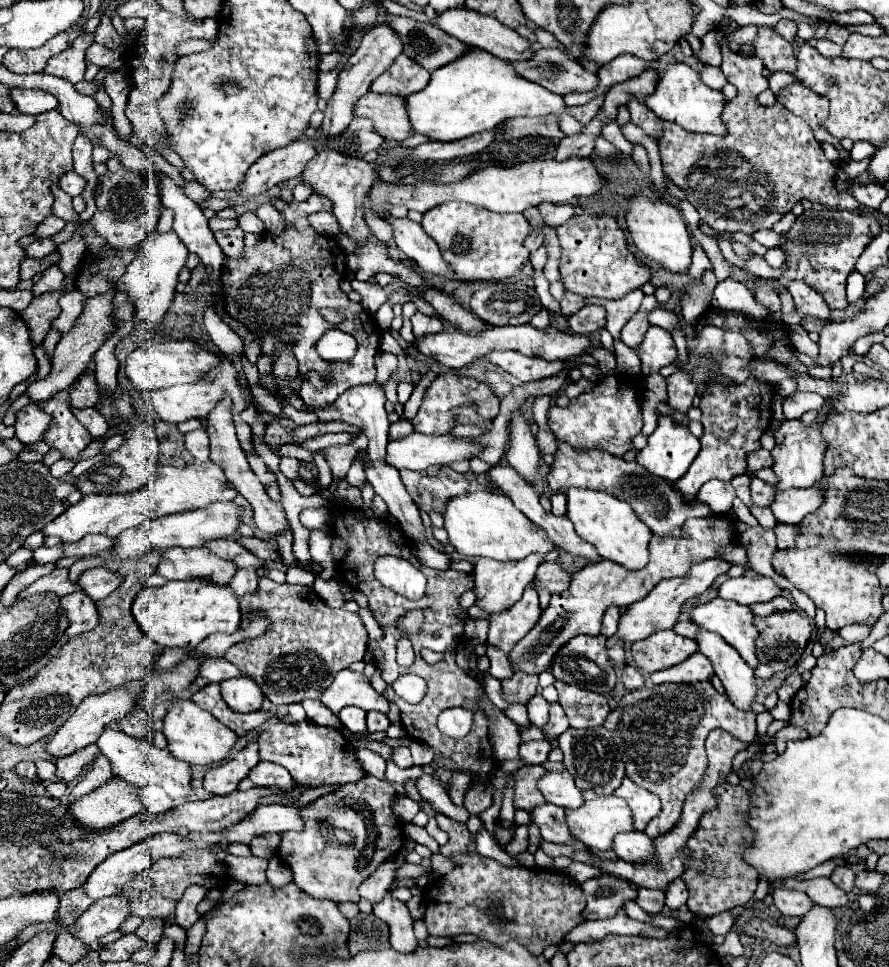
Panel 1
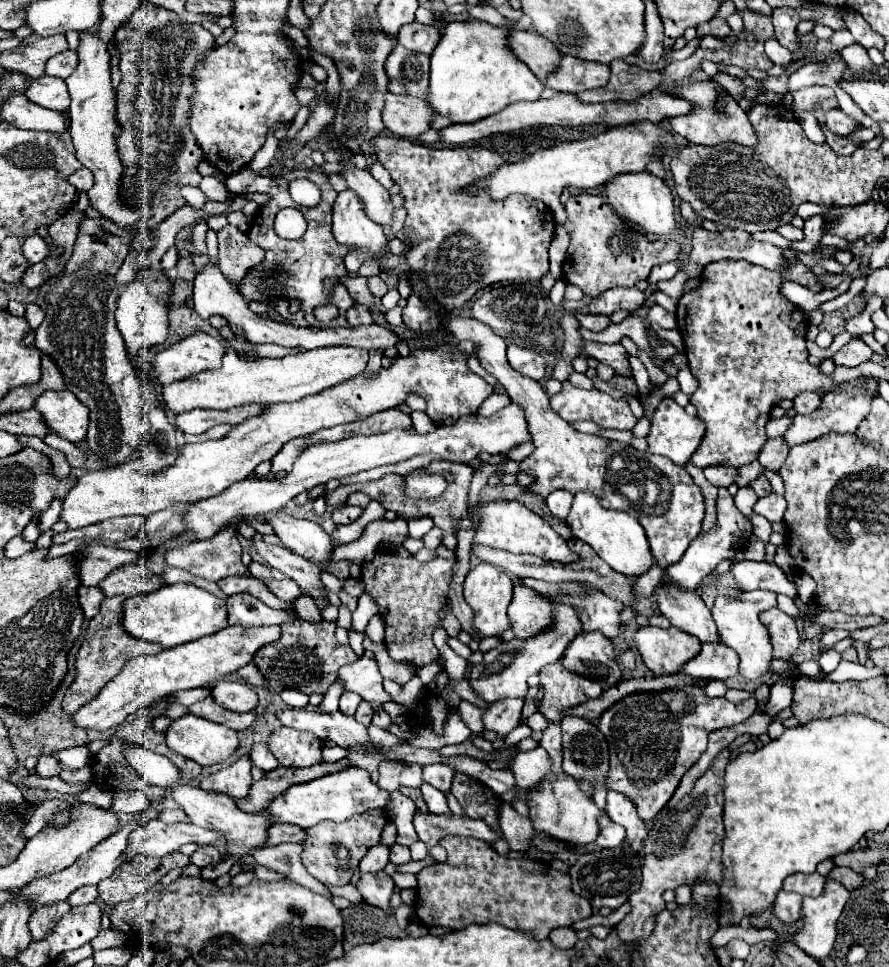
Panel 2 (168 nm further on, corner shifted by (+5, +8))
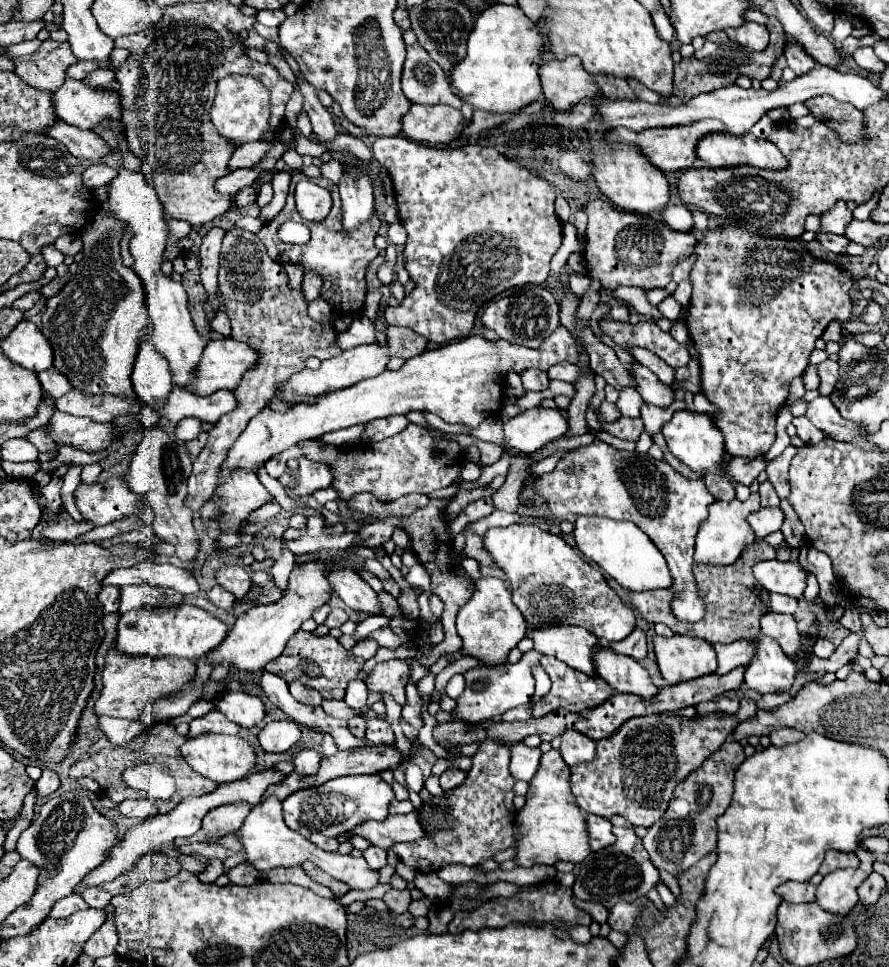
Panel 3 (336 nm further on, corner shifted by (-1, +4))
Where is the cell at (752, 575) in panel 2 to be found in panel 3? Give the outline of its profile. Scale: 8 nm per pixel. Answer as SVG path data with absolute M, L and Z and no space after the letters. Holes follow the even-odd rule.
M758 562L752 566L752 574L768 592L800 598L806 588L806 570L796 562Z

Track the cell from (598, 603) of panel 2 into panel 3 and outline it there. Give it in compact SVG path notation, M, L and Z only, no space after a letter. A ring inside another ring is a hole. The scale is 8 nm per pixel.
M510 524L490 528L482 538L484 546L498 560L498 566L514 586L512 600L524 614L528 628L532 628L532 624L582 626L606 644L620 642L634 630L636 616L632 608L620 600L614 588L610 588L604 574L576 554L562 536L534 524Z

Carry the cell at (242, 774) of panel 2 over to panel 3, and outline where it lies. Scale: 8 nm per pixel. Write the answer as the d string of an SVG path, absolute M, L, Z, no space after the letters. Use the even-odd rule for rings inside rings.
M236 802L236 804L224 804L218 808L212 808L204 820L202 820L202 828L212 832L214 836L224 836L234 832L236 828L240 828L240 824L244 822L244 818L248 816L248 812L252 810L252 806L248 802Z

